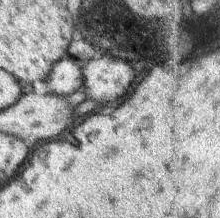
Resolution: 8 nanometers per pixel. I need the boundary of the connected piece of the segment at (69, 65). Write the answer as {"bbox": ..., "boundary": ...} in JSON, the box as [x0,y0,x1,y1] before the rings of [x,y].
{"bbox":[45,55,82,97],"boundary":[[[67,55],[54,64],[45,82],[49,87],[49,93],[67,97],[82,89],[82,76],[82,69],[78,67],[76,59]]]}

